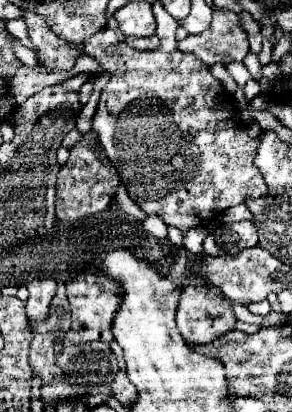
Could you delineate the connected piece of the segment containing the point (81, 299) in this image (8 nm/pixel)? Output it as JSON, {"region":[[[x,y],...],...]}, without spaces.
{"region":[[[82,272],[74,276],[72,280],[66,282],[66,296],[70,302],[70,316],[72,324],[70,330],[64,338],[64,346],[74,346],[82,342],[92,342],[92,340],[104,340],[112,342],[112,320],[114,314],[120,310],[122,304],[122,294],[124,290],[114,278],[108,278],[104,274],[92,274],[92,272]]]}

